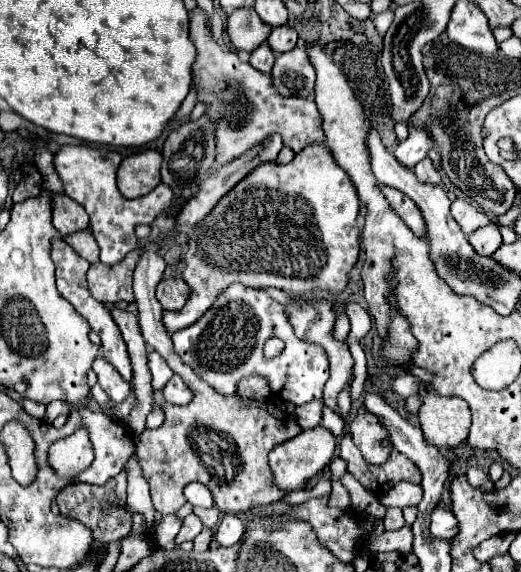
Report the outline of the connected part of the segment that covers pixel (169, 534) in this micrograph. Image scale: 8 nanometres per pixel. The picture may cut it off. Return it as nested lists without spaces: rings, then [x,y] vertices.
[[[169,515],[165,517],[161,523],[159,523],[159,529],[155,533],[155,539],[157,539],[157,545],[165,551],[171,551],[175,549],[175,537],[179,533],[179,527],[181,527],[181,521],[177,521],[175,515]]]

